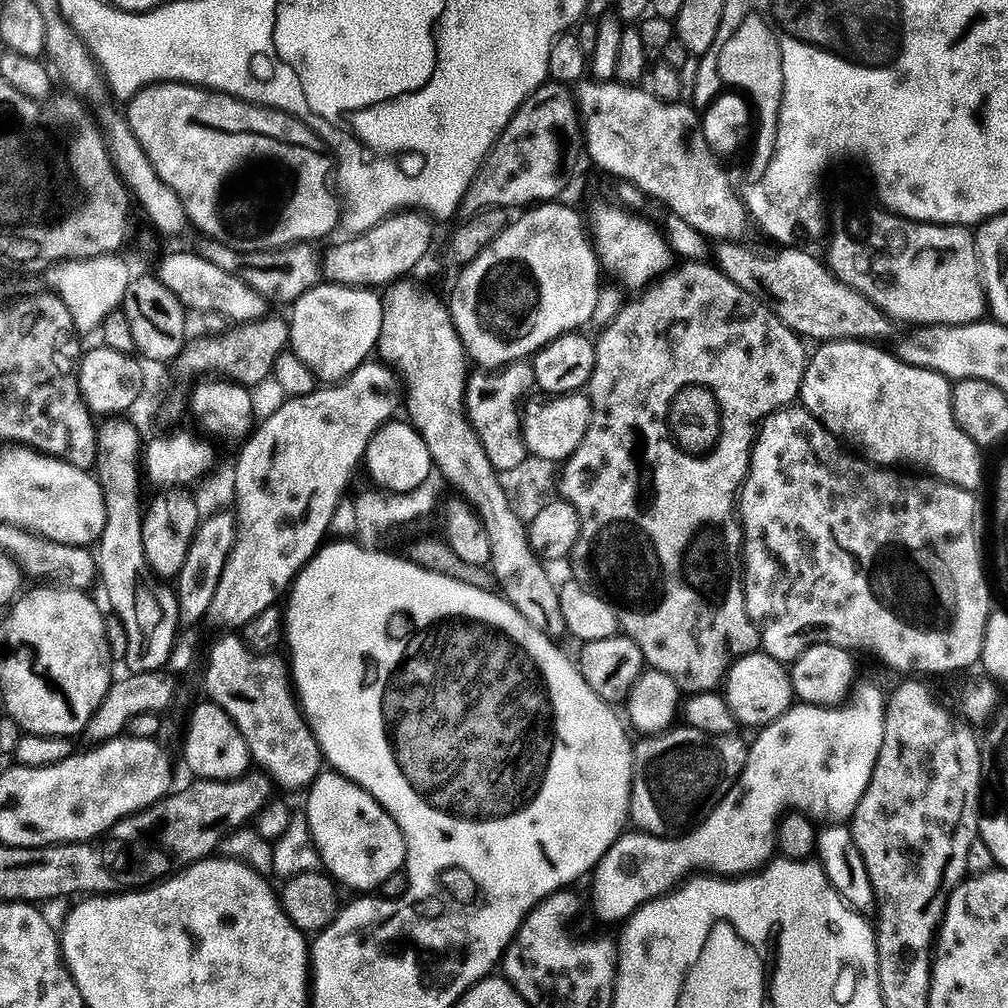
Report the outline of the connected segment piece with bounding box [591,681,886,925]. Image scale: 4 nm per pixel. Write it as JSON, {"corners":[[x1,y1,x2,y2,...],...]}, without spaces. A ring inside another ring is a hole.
{"corners":[[861,681,855,685,848,699,835,708,818,708,815,704,801,703,789,708,786,715,763,729,756,741,751,741,748,761,742,774,732,789,720,799,713,812,691,832,669,838,628,830,614,841,608,853,596,865,591,877,592,908,596,911,597,918,604,924,619,925,627,921,643,904,667,896,693,874,743,878,761,871,777,851,776,829,789,810,801,812,816,822,839,824,851,821,870,786,870,778,878,762,884,737,885,707,886,692,876,684]]}

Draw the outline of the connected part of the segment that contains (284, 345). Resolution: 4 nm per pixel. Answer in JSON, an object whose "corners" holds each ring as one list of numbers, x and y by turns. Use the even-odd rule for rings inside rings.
{"corners":[[270,314,262,320,252,320,249,324,236,324,223,334,204,334,201,340,189,339,174,361,175,371,195,378,215,374,231,380,233,384,243,384,249,390,256,390,264,379,268,380,273,375,277,358,285,353,291,341,289,323,274,316]]}

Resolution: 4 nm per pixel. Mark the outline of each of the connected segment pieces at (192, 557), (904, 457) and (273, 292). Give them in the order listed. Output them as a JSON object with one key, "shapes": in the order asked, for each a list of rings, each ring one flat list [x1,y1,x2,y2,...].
{"shapes":[[[228,510,203,519,191,543,186,563,176,579,176,593,179,602,179,618,183,627,196,625,211,613,214,593,228,556,236,544,236,518]],[[833,340,831,342,821,343,817,348,820,349,817,352,815,349,804,375,804,381,800,387,800,400,803,407,807,408,808,413,816,420,819,420,827,432,831,432,837,440,843,442,845,445,851,446,863,459,882,468,889,470,919,470,921,473,927,474,937,480,945,480,948,484,969,490,976,490,976,487,983,482,984,460,980,457,983,456,982,449,964,433,954,418,954,406,952,405,953,381,947,380,945,376,937,372,904,364,891,351,888,351,889,353,883,352,880,349,883,347,877,346,872,342,862,340]],[[202,234,195,238,197,240,194,248,197,255,239,278,265,300,274,304,294,304,302,294,315,288,322,278,322,262,319,253,316,254,315,247,311,245,292,245,289,248,276,248,272,252,237,253,235,248,227,247,224,243,218,243]]]}

